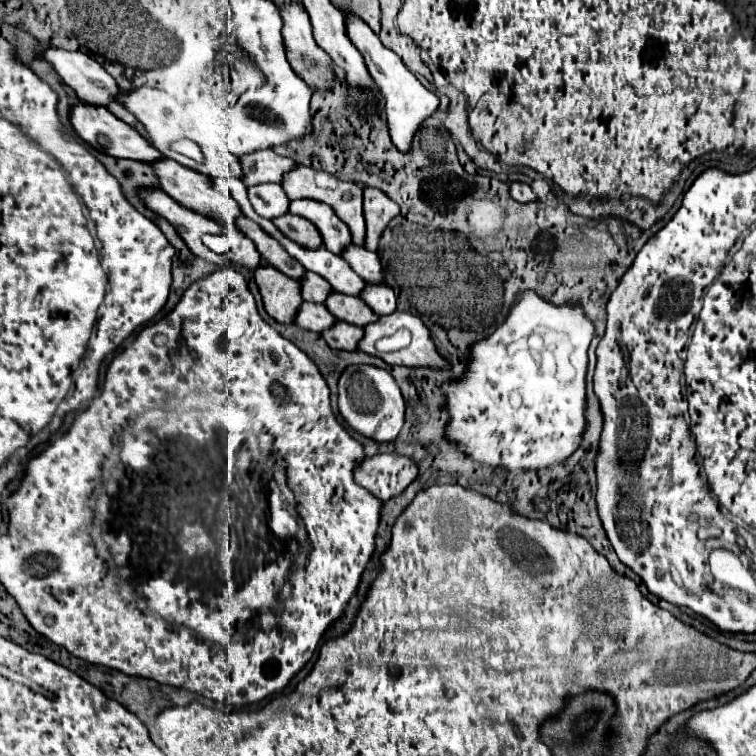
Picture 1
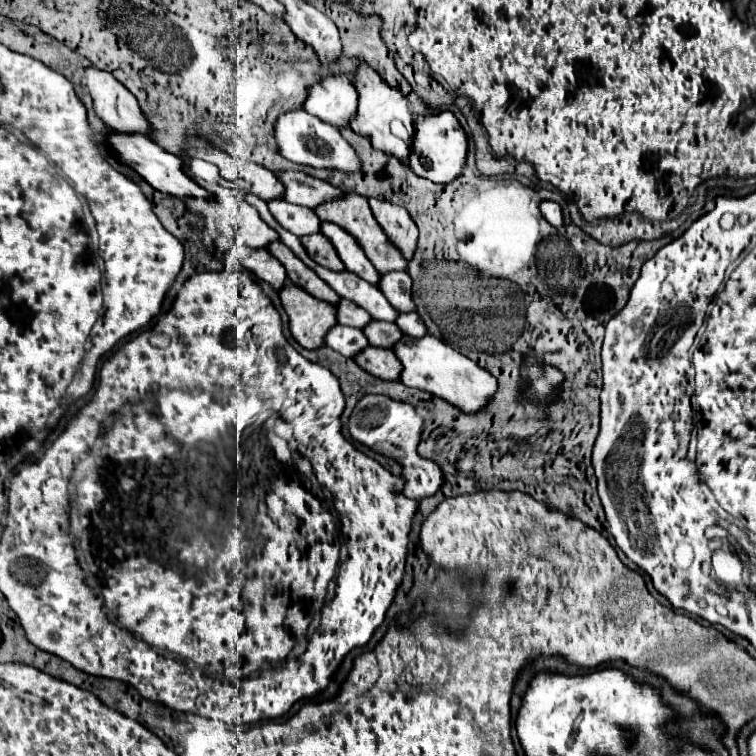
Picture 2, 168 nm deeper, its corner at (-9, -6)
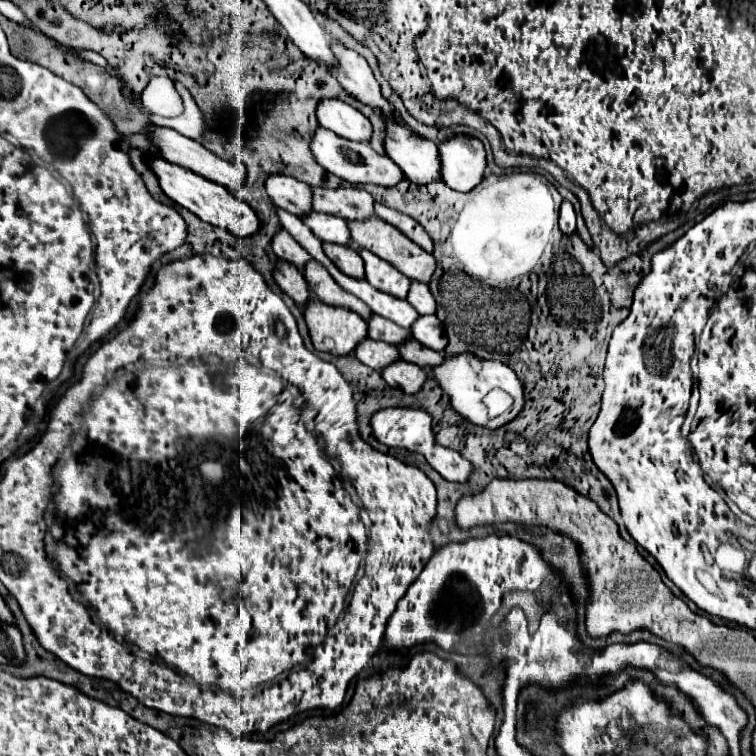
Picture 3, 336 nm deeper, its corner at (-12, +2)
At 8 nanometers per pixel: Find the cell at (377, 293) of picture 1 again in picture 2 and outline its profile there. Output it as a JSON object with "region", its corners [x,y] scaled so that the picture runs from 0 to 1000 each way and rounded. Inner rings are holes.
{"region":[[[544,411],[544,414],[528,414],[528,419],[525,419],[522,427],[525,427],[525,433],[528,433],[536,443],[541,443],[541,446],[546,446],[546,448],[554,448],[554,446],[560,446],[560,443],[565,440],[557,419],[554,419],[549,411]]]}

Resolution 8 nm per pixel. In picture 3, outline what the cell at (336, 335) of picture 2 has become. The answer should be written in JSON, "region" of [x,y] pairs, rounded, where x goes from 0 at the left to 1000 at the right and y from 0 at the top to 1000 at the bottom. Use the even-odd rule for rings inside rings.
{"region":[[[481,451],[476,454],[476,459],[471,459],[468,470],[474,472],[474,478],[479,478],[481,483],[487,483],[489,488],[505,493],[508,483],[519,483],[519,478],[529,478],[532,470],[524,459],[513,456],[513,454],[503,454],[503,451]]]}

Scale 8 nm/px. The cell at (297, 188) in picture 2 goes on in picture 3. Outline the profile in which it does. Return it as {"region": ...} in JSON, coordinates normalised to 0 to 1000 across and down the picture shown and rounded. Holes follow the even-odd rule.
{"region":[[[447,247],[447,250],[426,250],[415,253],[415,279],[434,282],[442,287],[452,287],[460,292],[487,292],[495,287],[495,263],[481,250],[471,247]]]}

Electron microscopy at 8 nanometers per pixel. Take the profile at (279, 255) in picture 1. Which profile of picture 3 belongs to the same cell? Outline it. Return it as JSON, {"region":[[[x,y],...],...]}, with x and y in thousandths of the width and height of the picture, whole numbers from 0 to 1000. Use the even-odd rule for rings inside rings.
{"region":[[[410,345],[399,361],[410,377],[410,385],[426,401],[452,406],[452,409],[463,409],[487,425],[487,414],[492,414],[492,411],[474,393],[455,388],[455,382],[450,382],[444,377],[444,372],[439,372],[439,366],[434,366],[434,361],[429,361],[429,356],[423,356],[423,351],[418,351],[418,345]]]}

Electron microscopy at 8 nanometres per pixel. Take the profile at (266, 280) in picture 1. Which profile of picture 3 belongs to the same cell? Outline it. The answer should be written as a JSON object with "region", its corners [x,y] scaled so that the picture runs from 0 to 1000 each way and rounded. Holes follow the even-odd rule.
{"region":[[[410,398],[402,406],[402,422],[415,459],[444,472],[468,467],[468,462],[487,448],[481,422],[460,409]]]}

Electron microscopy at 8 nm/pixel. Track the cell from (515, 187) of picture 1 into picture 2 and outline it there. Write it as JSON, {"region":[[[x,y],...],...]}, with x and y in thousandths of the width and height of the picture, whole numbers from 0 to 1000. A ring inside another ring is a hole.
{"region":[[[721,263],[721,266],[716,266],[713,276],[716,276],[718,287],[721,287],[729,298],[739,300],[739,298],[745,295],[745,282],[742,282],[742,274],[739,274],[734,266],[724,266],[724,263]]]}

